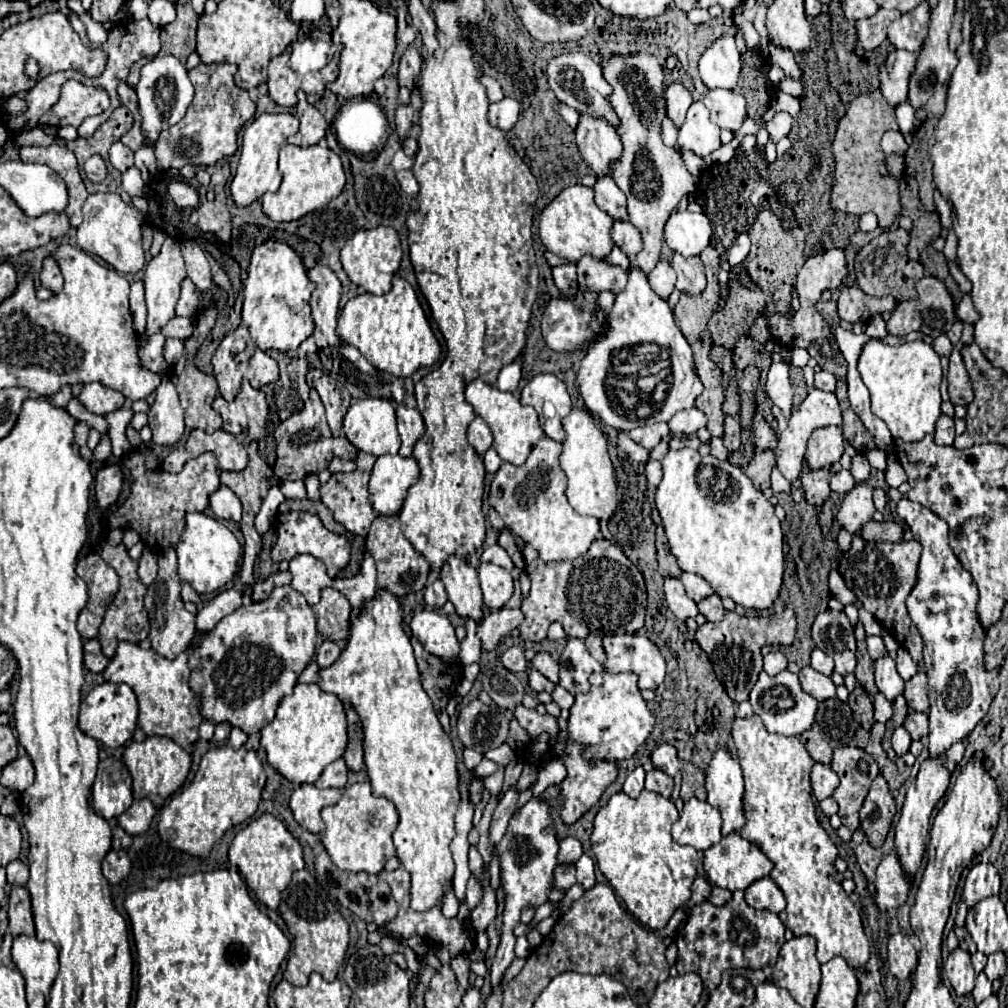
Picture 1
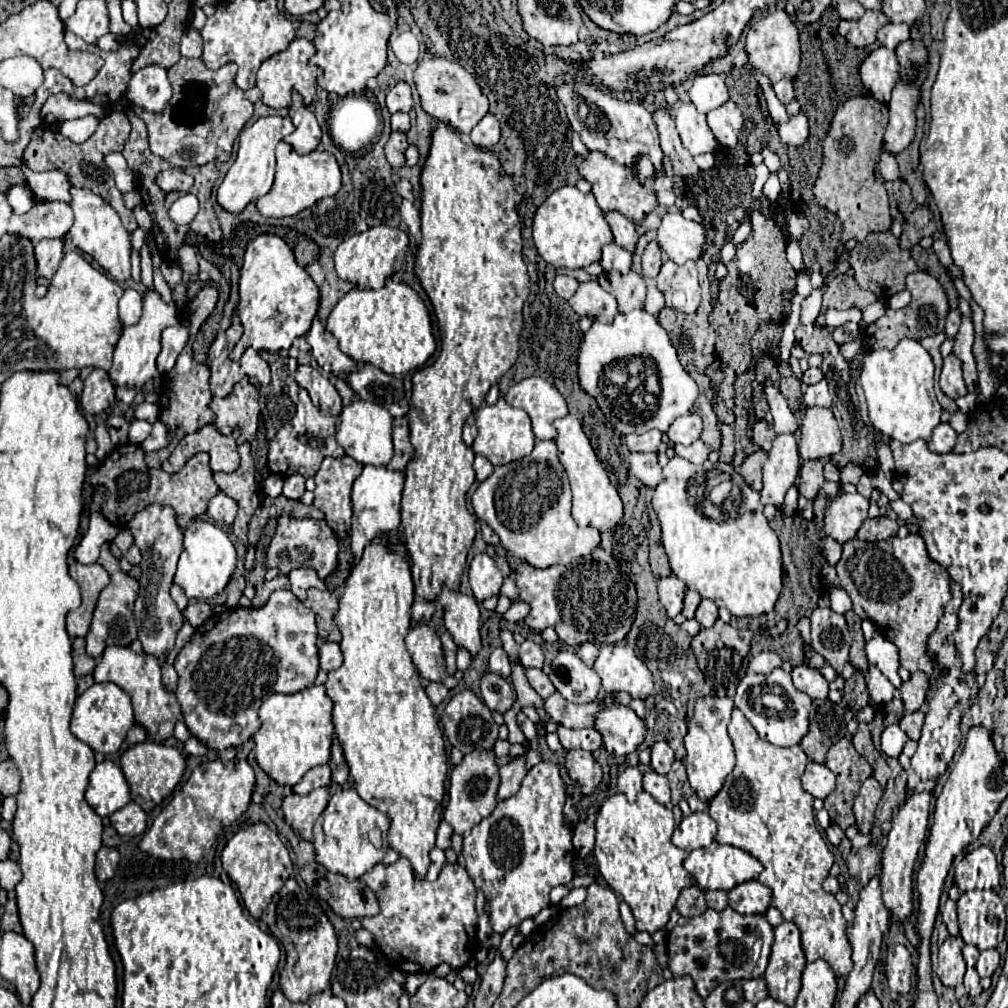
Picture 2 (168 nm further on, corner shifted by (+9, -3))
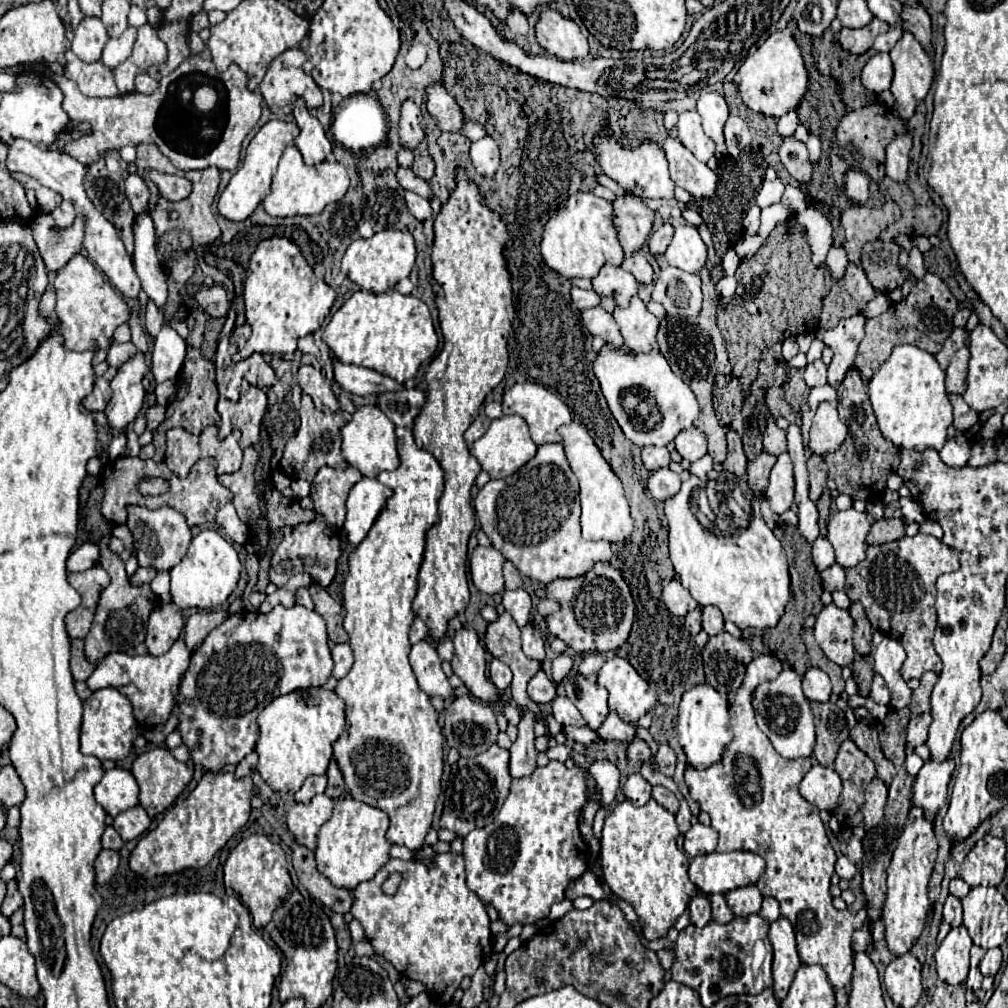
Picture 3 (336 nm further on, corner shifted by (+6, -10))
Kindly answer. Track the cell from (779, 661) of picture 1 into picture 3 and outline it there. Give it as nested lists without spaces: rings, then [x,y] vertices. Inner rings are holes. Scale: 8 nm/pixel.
[[[755,655],[753,661],[747,665],[745,679],[741,687],[735,691],[735,701],[731,703],[729,715],[733,725],[733,741],[727,745],[725,755],[719,763],[707,769],[693,769],[687,765],[685,769],[685,783],[691,791],[691,797],[699,803],[701,811],[707,811],[711,817],[711,827],[719,833],[717,851],[731,851],[731,849],[745,849],[761,855],[767,861],[765,873],[757,887],[763,895],[771,895],[781,903],[781,915],[793,923],[795,937],[797,937],[797,951],[803,963],[821,965],[827,973],[827,979],[833,987],[849,987],[849,979],[853,973],[851,965],[851,935],[853,935],[853,915],[849,909],[837,911],[831,905],[829,895],[829,877],[835,873],[837,855],[829,843],[825,825],[819,817],[819,809],[813,807],[799,795],[799,783],[803,775],[811,767],[811,759],[783,759],[767,739],[767,735],[757,727],[755,713],[753,713],[753,695],[755,689],[775,679],[781,673],[781,661],[775,655]]]

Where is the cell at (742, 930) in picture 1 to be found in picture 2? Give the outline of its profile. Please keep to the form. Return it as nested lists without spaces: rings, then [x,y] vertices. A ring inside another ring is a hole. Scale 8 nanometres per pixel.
[[[730,906],[722,912],[706,910],[694,918],[680,918],[676,928],[668,934],[666,950],[668,950],[668,968],[674,978],[690,976],[696,984],[696,990],[702,998],[706,998],[720,982],[740,980],[740,978],[758,978],[768,962],[770,946],[774,940],[772,926],[766,922],[762,914],[738,914]],[[762,932],[762,956],[758,962],[752,958],[752,948],[756,944],[756,936]]]

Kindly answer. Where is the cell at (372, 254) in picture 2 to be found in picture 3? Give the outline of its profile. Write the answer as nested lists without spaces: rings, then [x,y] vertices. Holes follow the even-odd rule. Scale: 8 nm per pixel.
[[[383,229],[369,239],[353,241],[349,245],[345,257],[343,257],[341,271],[353,283],[357,283],[361,289],[367,289],[373,293],[383,293],[391,287],[395,287],[397,281],[409,277],[409,273],[415,265],[415,259],[417,259],[417,251],[415,251],[415,243],[413,243],[411,233],[403,233],[403,231],[395,231],[395,229]]]

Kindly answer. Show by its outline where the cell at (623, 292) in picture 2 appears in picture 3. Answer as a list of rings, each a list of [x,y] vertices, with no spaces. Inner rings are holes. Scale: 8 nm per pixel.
[[[633,297],[627,309],[617,307],[613,317],[625,337],[625,349],[629,353],[651,353],[655,349],[659,319],[647,311],[645,303],[639,297]]]

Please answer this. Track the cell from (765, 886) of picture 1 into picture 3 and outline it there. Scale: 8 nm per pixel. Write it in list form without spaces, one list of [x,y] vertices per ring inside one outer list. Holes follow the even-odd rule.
[[[755,885],[739,887],[725,893],[725,901],[735,915],[751,915],[761,909],[761,891]]]

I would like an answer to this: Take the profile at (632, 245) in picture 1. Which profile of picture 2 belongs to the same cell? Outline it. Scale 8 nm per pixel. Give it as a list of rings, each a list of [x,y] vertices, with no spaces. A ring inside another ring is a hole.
[[[612,242],[612,244],[602,246],[602,260],[600,260],[600,264],[602,264],[602,268],[606,272],[610,272],[610,270],[628,272],[630,266],[632,266],[632,254],[626,248],[622,248],[622,246]]]

